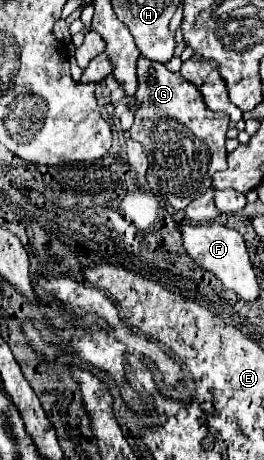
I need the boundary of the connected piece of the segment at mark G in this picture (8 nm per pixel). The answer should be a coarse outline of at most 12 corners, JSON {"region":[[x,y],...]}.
{"region":[[161,62],[137,66],[131,138],[185,210],[227,166],[229,118]]}

